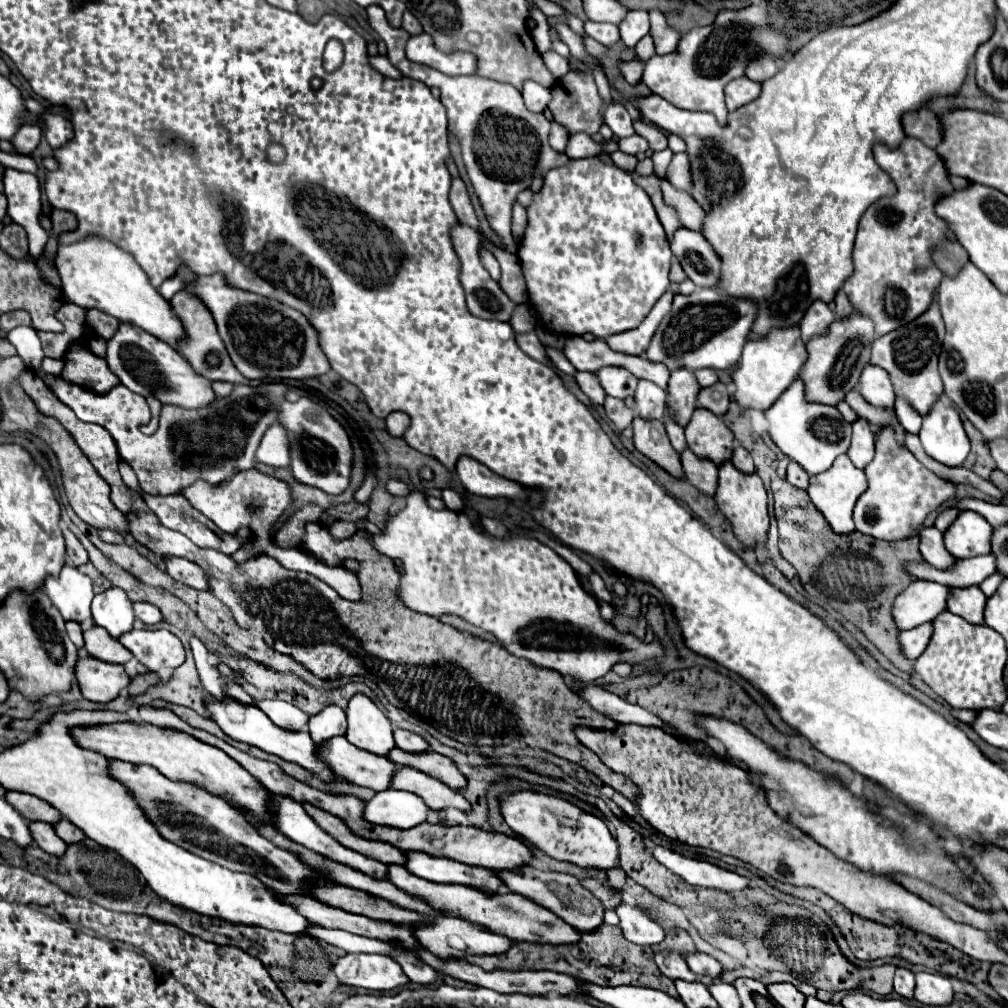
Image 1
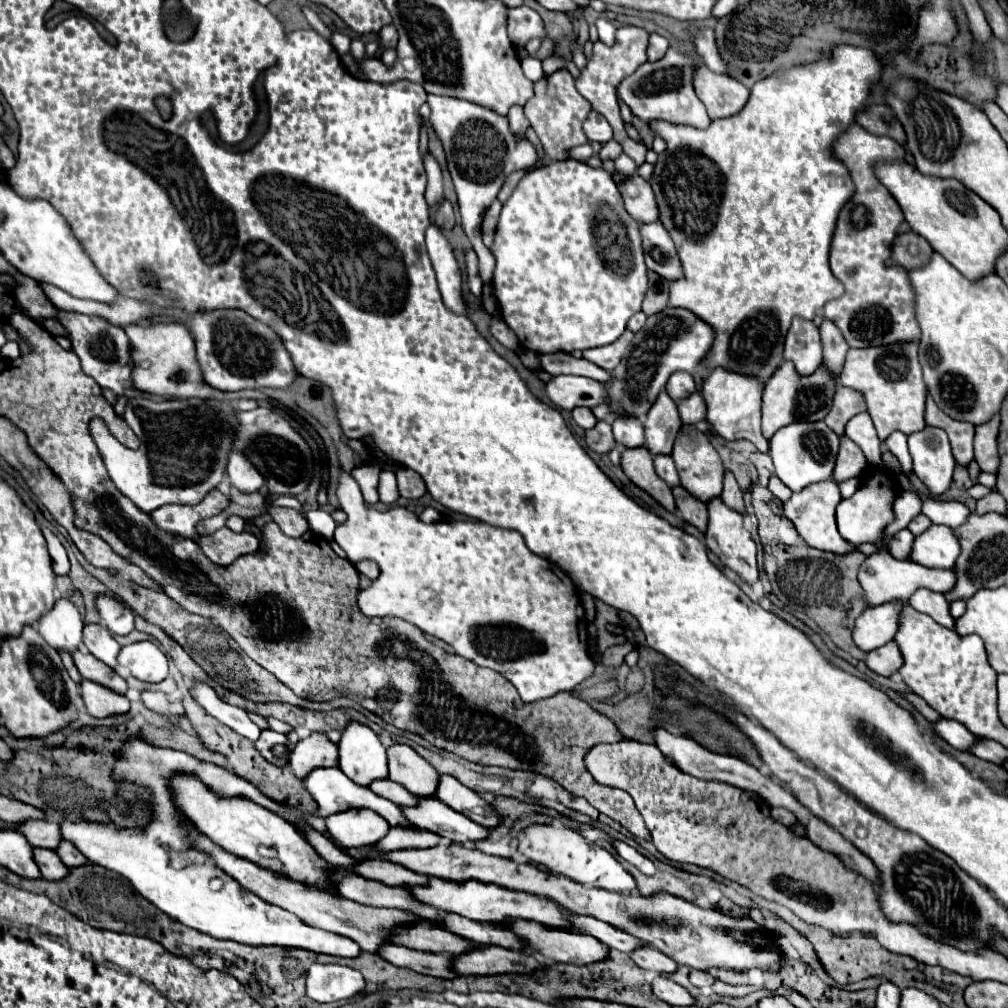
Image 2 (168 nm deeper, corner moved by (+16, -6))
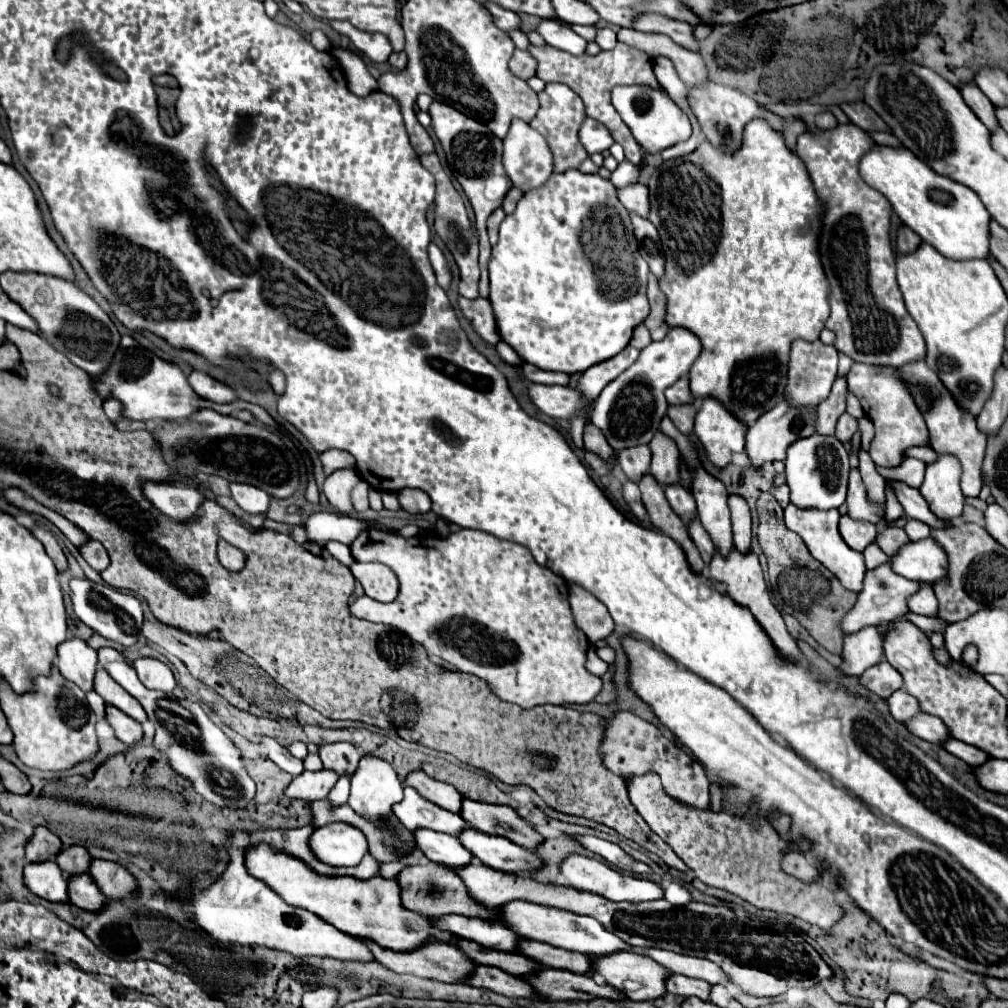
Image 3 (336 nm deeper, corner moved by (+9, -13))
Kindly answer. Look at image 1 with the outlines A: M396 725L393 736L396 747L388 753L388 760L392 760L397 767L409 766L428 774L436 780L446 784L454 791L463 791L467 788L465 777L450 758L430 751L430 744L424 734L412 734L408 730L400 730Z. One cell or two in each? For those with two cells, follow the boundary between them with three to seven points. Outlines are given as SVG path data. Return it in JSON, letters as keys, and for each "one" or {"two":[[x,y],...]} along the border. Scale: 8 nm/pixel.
{"A":{"two":[[396,747],[409,753],[429,751]]}}

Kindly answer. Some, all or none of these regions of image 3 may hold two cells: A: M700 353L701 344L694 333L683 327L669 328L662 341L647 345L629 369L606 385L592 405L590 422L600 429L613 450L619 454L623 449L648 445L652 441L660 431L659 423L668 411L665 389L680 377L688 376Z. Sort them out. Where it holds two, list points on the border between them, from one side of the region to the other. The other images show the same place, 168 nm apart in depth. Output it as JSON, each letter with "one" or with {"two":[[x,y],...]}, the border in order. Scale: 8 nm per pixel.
{"A":"one"}

